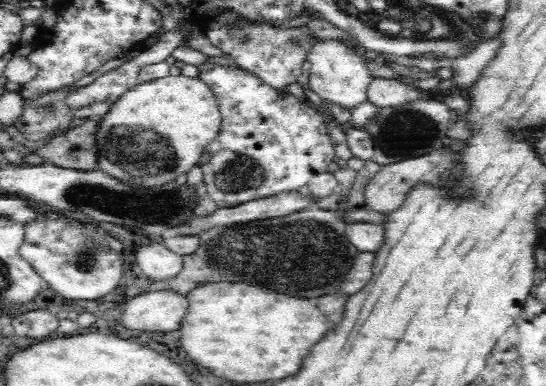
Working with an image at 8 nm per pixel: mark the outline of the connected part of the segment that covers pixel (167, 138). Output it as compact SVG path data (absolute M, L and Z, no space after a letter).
M162 77L148 83L139 83L124 92L107 111L100 124L97 136L102 148L99 167L114 177L122 177L132 185L158 185L180 175L187 174L199 163L208 145L218 137L223 115L215 91L198 77Z

